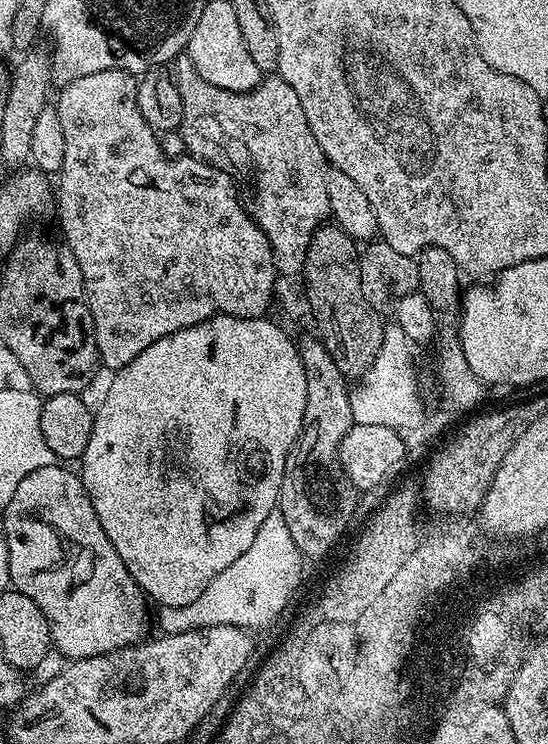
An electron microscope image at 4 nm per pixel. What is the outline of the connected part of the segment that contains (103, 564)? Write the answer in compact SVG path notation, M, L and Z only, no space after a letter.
M57 463L34 470L22 478L22 482L18 482L18 490L14 490L14 498L10 498L3 509L2 530L6 534L11 587L26 594L26 598L30 598L30 602L34 602L34 606L46 614L52 648L59 655L69 661L88 660L92 656L137 643L145 635L143 632L148 624L148 612L144 609L144 593L134 582L130 570L126 570L122 558L118 558L118 550L114 550L110 538L106 538L106 530L102 530L94 514L94 506L83 480L75 471L67 472L64 468L67 467Z

